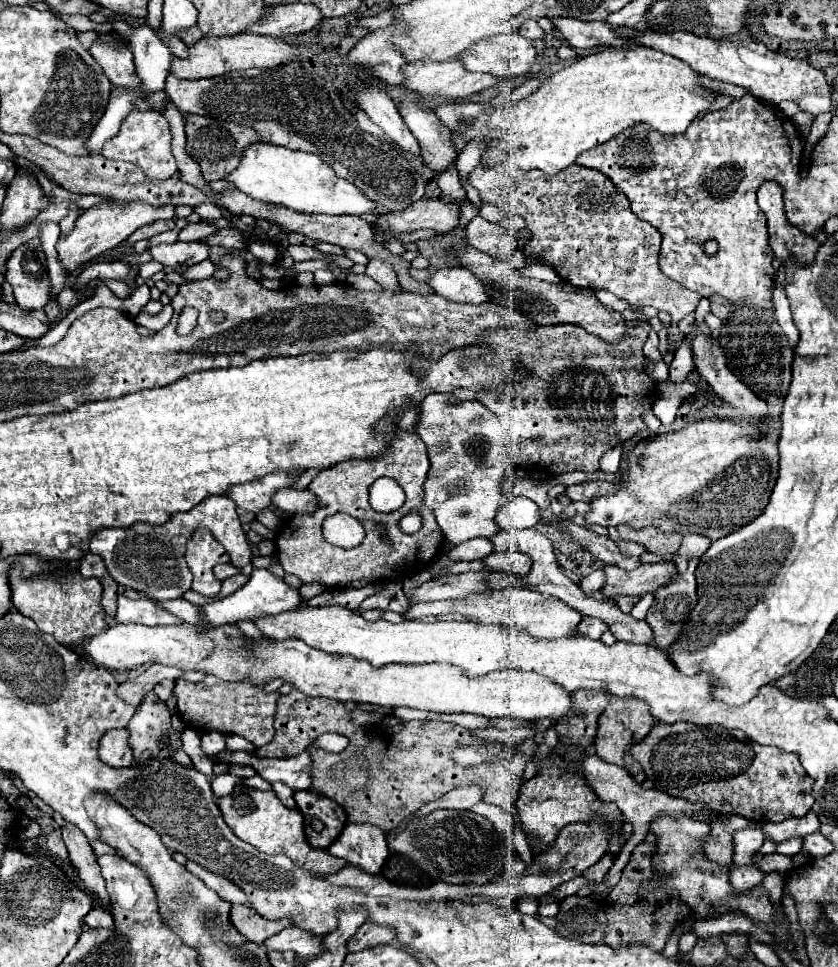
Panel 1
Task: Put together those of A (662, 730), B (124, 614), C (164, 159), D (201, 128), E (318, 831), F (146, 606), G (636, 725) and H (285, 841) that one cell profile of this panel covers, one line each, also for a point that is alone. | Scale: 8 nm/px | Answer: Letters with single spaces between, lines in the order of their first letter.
A
B F
C
D
E
G
H

